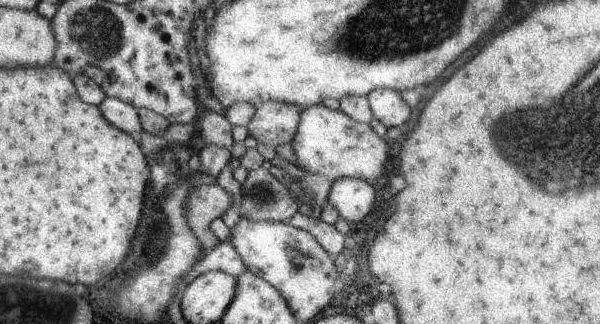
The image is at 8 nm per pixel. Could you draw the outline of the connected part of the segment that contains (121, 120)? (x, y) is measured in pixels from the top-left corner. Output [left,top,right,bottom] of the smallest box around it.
[97,97,144,140]

